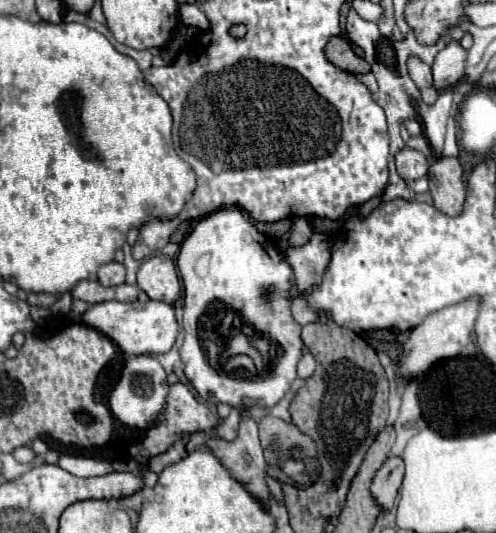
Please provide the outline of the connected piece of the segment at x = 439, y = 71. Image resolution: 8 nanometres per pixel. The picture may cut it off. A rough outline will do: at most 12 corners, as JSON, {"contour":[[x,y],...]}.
{"contour":[[450,43],[432,65],[438,91],[464,77],[466,49]]}

